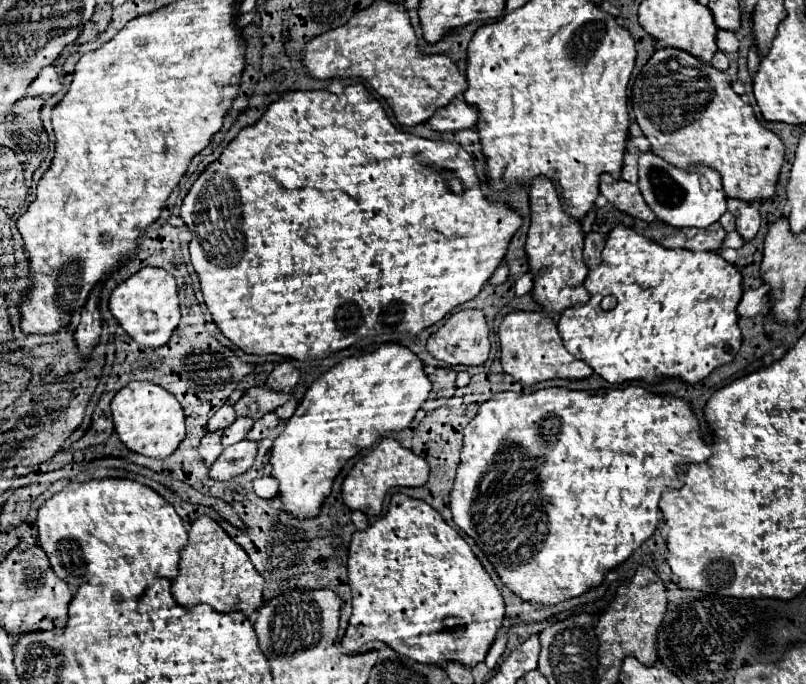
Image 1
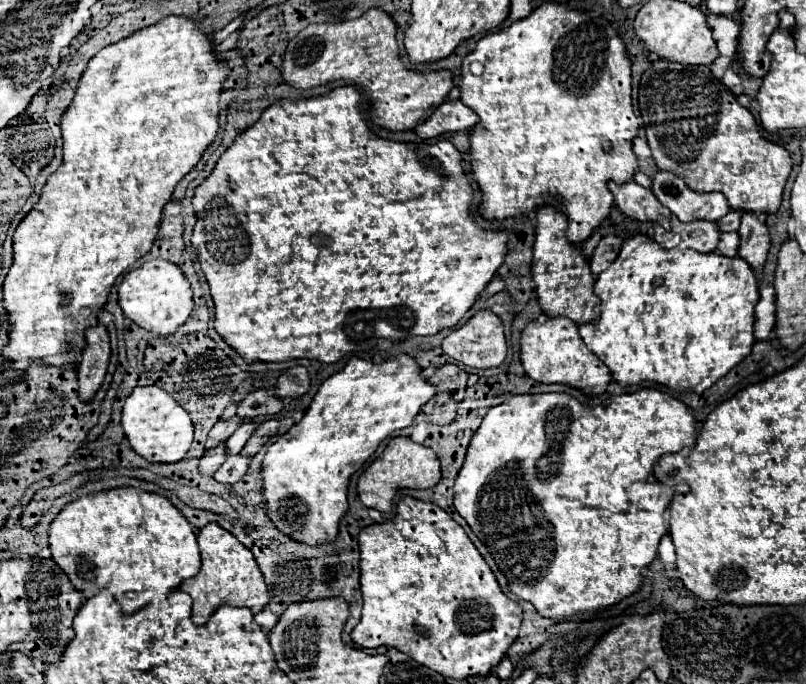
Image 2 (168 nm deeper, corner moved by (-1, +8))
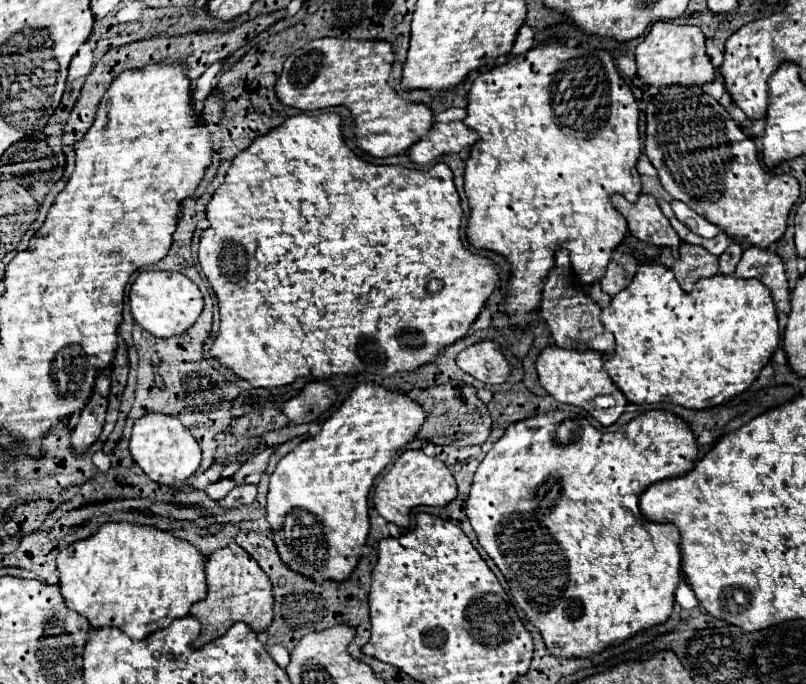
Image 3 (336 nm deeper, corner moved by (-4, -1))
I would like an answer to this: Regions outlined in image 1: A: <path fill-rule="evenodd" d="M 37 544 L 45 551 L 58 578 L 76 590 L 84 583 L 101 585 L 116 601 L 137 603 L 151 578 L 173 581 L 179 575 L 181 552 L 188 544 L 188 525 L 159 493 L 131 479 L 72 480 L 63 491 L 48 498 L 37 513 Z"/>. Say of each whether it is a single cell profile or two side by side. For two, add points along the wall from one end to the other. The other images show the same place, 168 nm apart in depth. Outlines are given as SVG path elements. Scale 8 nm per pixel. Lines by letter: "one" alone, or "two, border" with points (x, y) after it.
A: one

